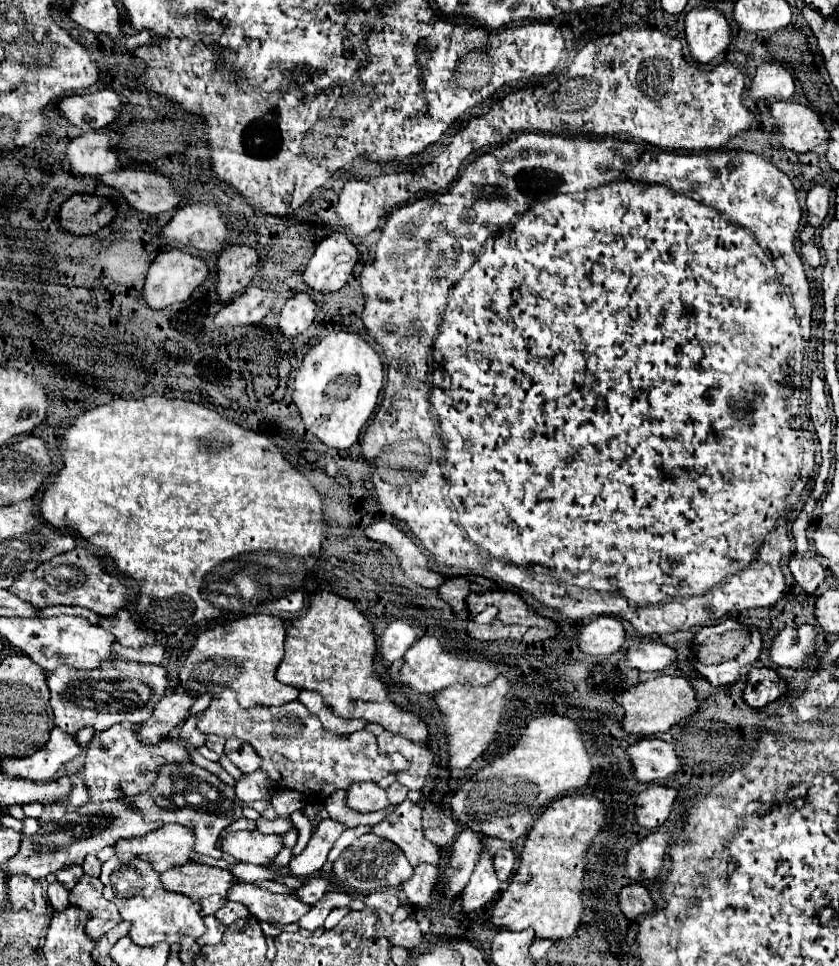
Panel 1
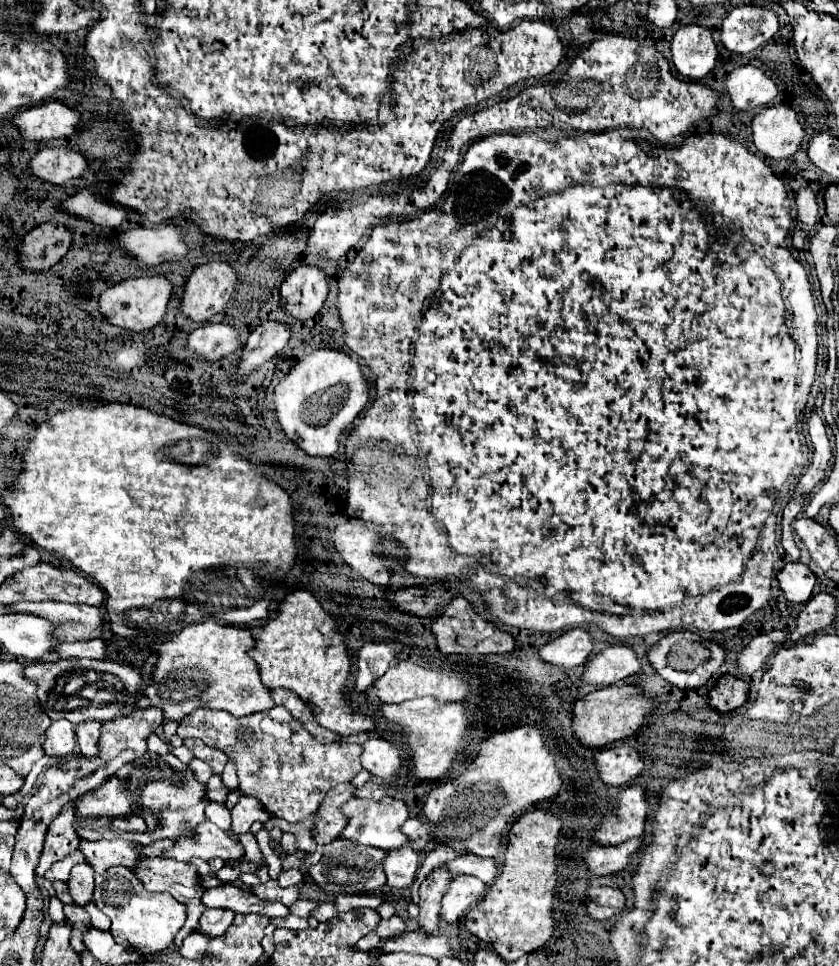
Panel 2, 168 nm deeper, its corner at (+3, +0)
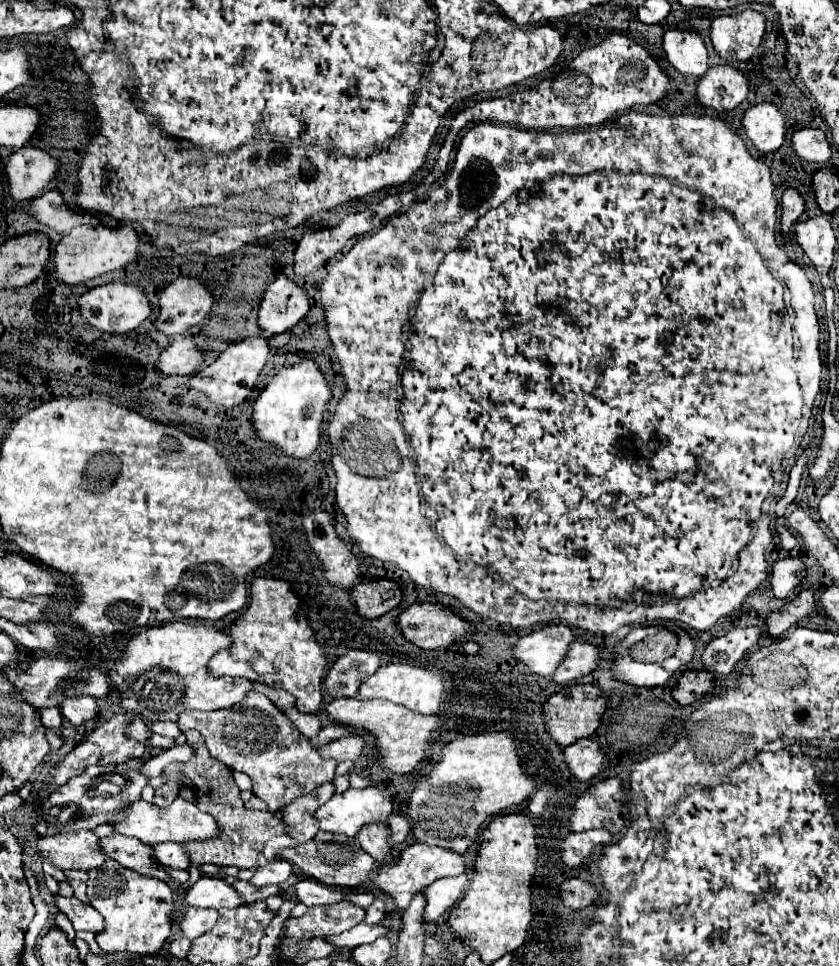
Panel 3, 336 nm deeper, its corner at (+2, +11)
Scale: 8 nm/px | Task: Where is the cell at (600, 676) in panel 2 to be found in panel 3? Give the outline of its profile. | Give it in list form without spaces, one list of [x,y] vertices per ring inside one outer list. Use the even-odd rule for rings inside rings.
[[[577,640],[569,648],[565,662],[561,662],[561,666],[555,670],[555,674],[551,678],[561,686],[571,684],[571,682],[591,674],[593,670],[597,670],[601,660],[605,660],[601,646],[593,646],[593,644]]]

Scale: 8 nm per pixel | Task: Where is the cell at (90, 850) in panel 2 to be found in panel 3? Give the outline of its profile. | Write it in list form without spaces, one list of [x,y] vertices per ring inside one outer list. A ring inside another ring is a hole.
[[[61,830],[55,836],[37,840],[37,850],[43,858],[49,858],[61,870],[99,868],[105,862],[99,836],[91,830]]]

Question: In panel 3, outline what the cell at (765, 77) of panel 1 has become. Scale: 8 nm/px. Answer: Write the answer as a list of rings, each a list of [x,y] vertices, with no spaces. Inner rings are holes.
[[[713,66],[697,84],[697,100],[707,106],[721,110],[733,110],[749,94],[749,78],[735,66]]]

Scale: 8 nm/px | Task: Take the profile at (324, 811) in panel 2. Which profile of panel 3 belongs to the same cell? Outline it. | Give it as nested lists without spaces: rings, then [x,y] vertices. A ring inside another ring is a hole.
[[[325,782],[317,786],[311,794],[305,794],[301,798],[295,798],[285,810],[279,814],[289,822],[289,836],[293,836],[299,842],[309,842],[319,832],[319,824],[315,818],[315,810],[325,804],[335,794],[333,782]]]

